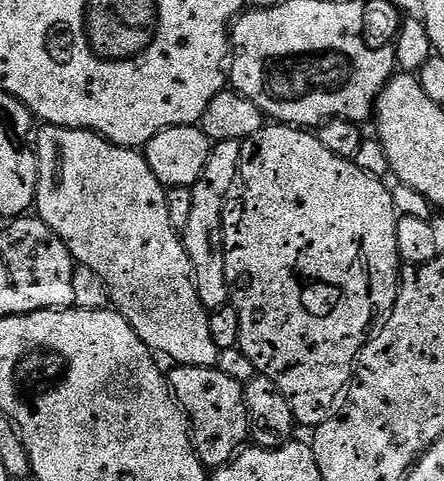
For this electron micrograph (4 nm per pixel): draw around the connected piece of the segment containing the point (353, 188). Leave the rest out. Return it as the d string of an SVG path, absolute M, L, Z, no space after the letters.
M288 124L266 125L264 130L260 130L255 136L245 139L241 147L241 172L239 175L239 182L242 187L245 185L245 191L241 194L241 207L239 207L238 210L230 209L228 213L226 213L225 229L223 231L223 241L225 243L225 275L227 276L227 284L229 285L229 297L231 299L231 304L239 312L239 340L237 341L237 345L240 346L243 352L247 352L247 357L251 359L251 364L255 364L255 368L260 373L265 374L271 380L275 380L275 388L279 388L279 392L283 392L287 404L291 404L294 423L301 425L302 422L303 425L309 426L308 428L316 428L323 425L326 418L334 413L339 399L346 393L349 383L353 381L357 360L360 358L361 350L365 347L365 343L371 334L369 325L371 325L376 318L378 318L378 320L384 319L393 311L393 305L397 299L397 292L399 289L399 279L403 269L403 263L399 256L399 248L397 247L397 241L395 240L397 219L399 215L395 208L395 204L393 203L390 187L388 185L385 187L384 185L386 183L382 181L382 179L373 178L367 172L363 172L357 167L356 161L335 156L335 152L327 152L327 148L323 148L323 144L317 139L316 133L310 132L305 128L298 128Z

